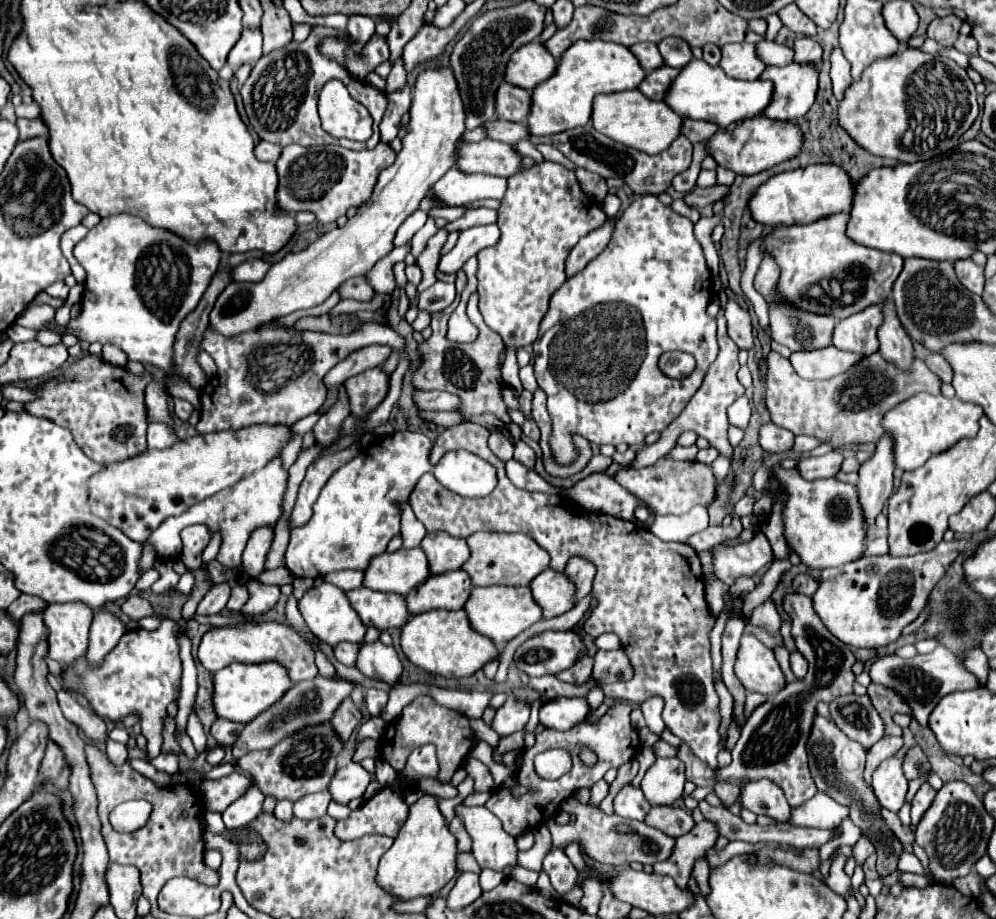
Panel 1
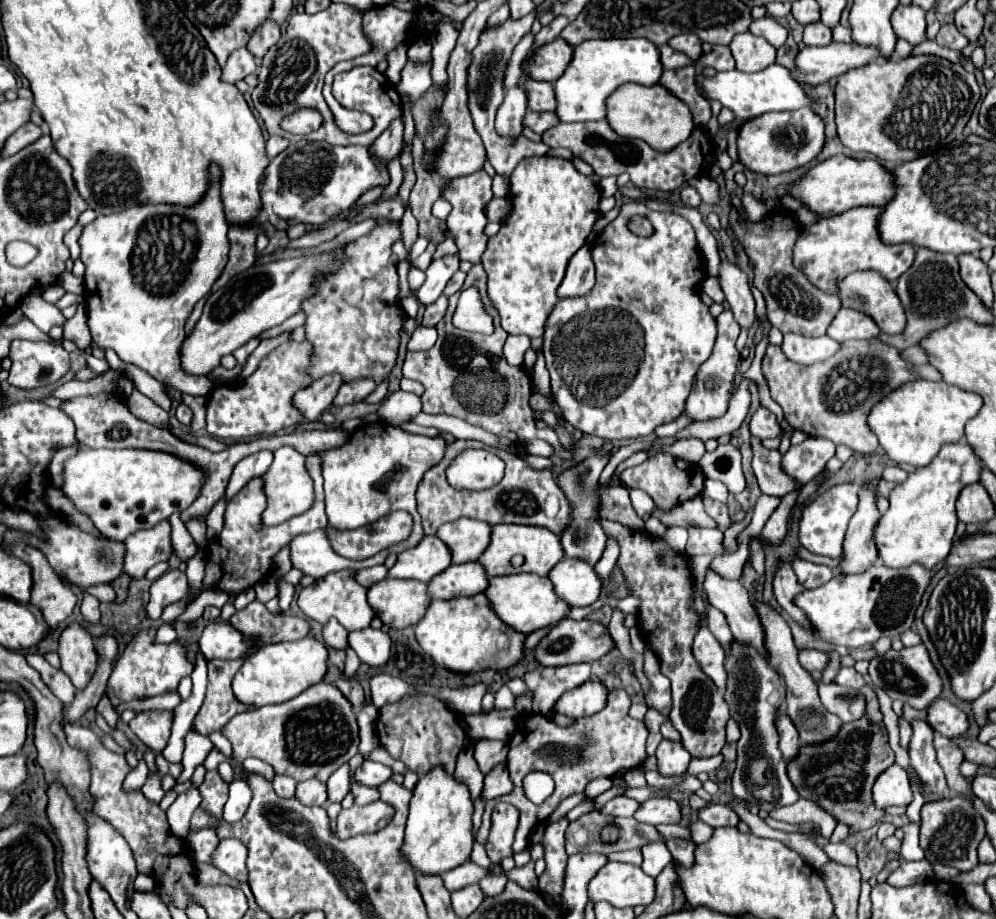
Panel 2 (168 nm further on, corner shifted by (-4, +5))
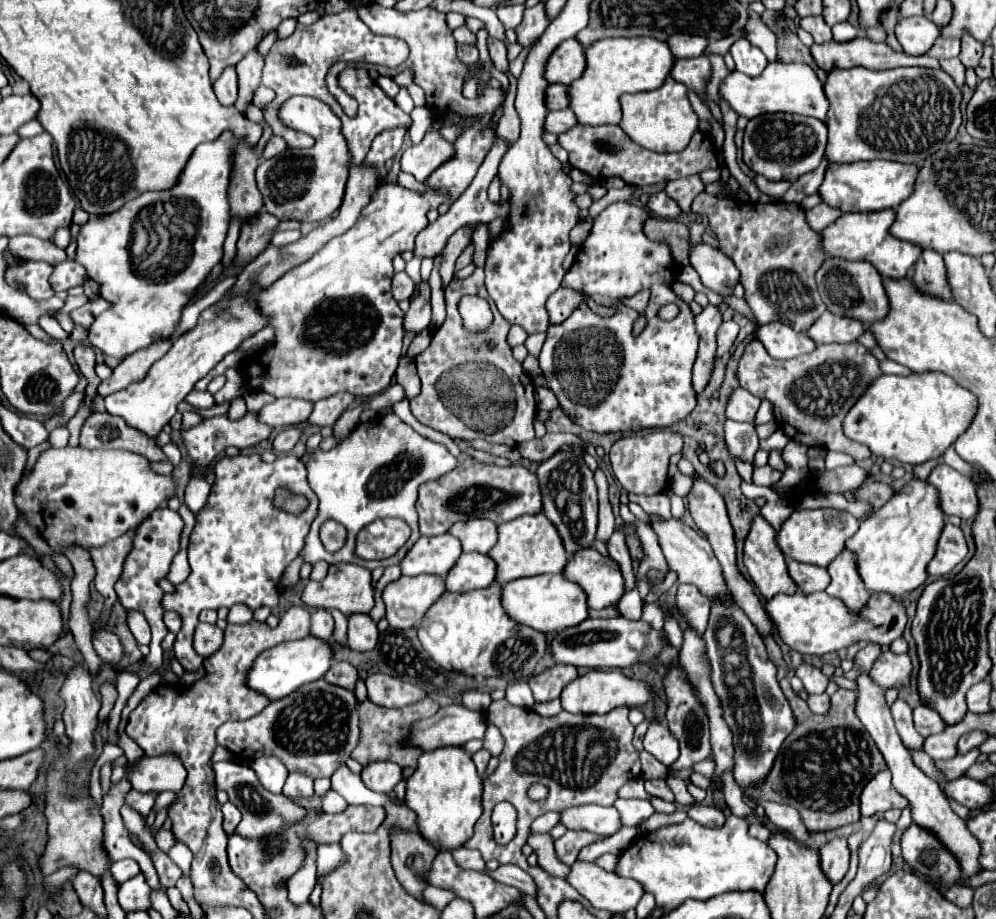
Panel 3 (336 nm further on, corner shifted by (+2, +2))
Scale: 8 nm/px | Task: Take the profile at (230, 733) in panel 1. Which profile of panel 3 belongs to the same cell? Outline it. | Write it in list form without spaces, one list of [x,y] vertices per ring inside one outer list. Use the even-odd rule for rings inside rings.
[[[323,678],[303,684],[297,692],[273,700],[253,718],[221,724],[217,728],[217,742],[227,748],[237,762],[251,762],[263,754],[273,754],[289,772],[305,772],[313,780],[331,776],[351,756],[359,742],[355,692],[327,684]]]

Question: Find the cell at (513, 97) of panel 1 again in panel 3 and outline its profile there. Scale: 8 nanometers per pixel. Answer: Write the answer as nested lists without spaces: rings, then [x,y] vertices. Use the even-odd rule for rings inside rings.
[[[551,84],[547,92],[547,108],[549,110],[565,110],[569,108],[569,86]]]

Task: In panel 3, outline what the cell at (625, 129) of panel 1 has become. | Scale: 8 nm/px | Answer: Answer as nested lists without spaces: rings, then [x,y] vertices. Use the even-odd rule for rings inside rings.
[[[671,76],[657,90],[621,96],[621,110],[623,110],[623,120],[619,126],[625,130],[625,134],[633,138],[637,144],[651,148],[653,152],[683,150],[699,128],[699,118],[693,112],[691,102],[687,98],[687,86],[675,82]]]

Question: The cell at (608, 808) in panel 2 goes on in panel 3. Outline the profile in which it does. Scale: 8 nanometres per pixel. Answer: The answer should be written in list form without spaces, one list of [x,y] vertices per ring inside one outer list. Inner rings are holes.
[[[581,804],[561,812],[561,824],[567,830],[593,832],[599,836],[609,836],[621,828],[621,820],[613,806],[599,804]]]

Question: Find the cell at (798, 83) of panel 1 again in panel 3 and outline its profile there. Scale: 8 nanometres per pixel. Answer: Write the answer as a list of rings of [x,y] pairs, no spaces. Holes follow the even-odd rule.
[[[857,36],[845,44],[841,42],[825,42],[825,44],[813,44],[811,46],[811,54],[815,58],[815,62],[825,70],[829,72],[833,66],[841,66],[841,68],[853,68],[853,66],[863,66],[863,68],[869,68],[869,70],[889,70],[889,68],[899,68],[899,66],[921,66],[921,68],[939,68],[939,62],[933,60],[931,56],[909,56],[905,52],[895,52],[891,50],[887,44],[879,42],[871,42],[867,40],[865,36]]]

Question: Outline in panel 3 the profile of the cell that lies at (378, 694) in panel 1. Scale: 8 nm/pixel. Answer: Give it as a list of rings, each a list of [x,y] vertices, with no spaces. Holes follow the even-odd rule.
[[[383,672],[367,676],[365,684],[369,690],[369,700],[385,708],[401,708],[405,704],[413,704],[427,696],[421,688]]]

